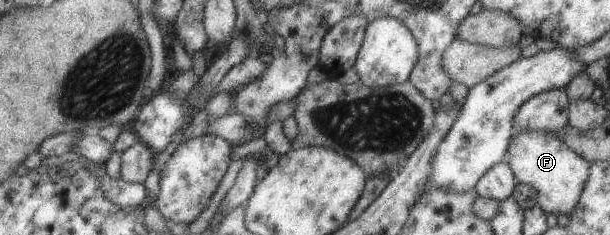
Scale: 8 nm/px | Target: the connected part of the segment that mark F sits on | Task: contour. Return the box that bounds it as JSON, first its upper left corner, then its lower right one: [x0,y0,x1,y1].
[506,130,590,216]

